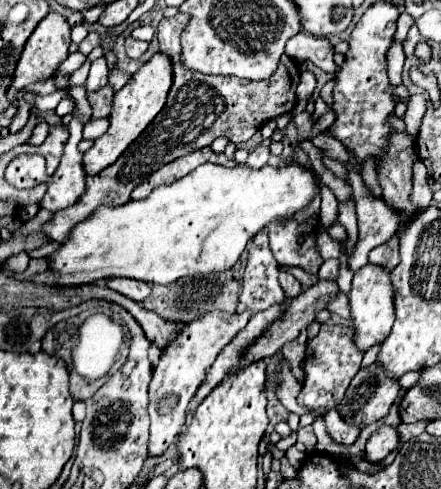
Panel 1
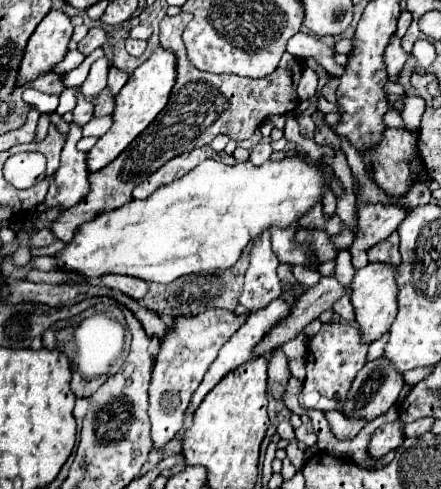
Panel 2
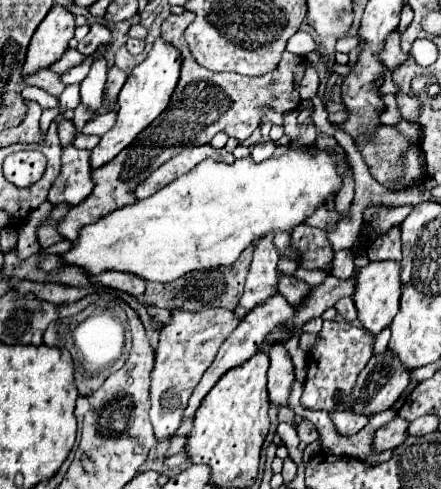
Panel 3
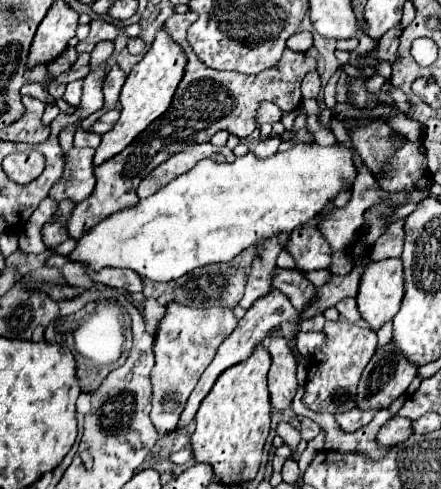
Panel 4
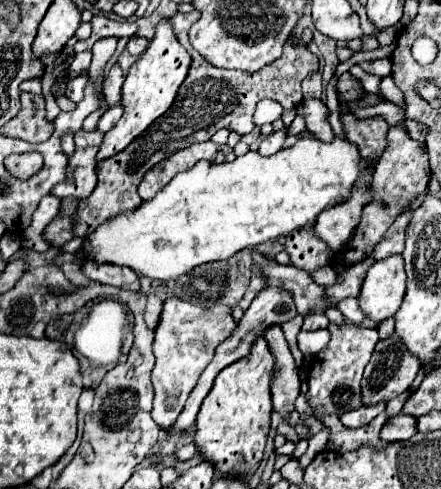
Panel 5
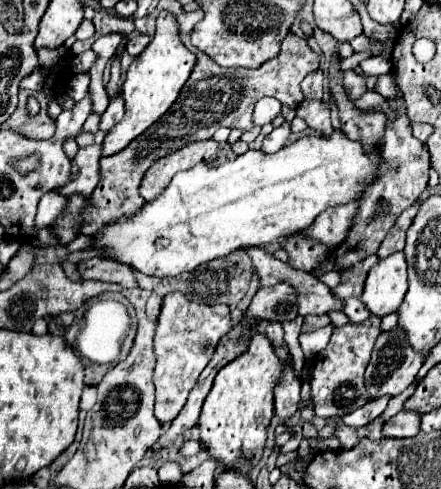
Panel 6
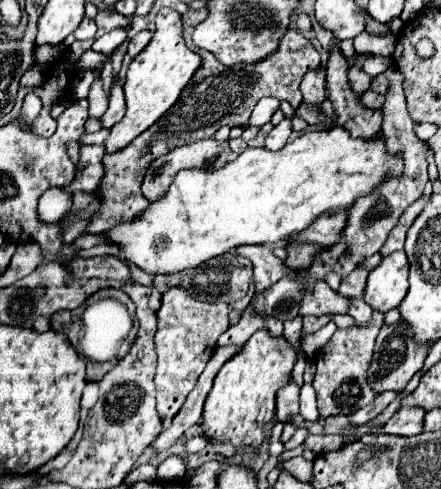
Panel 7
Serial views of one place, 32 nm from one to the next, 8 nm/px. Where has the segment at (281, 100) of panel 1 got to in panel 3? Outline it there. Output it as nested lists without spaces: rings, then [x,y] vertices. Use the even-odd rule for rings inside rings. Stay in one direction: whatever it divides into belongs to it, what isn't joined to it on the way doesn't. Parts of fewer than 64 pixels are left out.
[[[182,12],[178,16],[168,16],[162,22],[164,42],[178,48],[180,58],[182,58],[180,80],[170,98],[168,110],[164,110],[144,132],[140,132],[136,136],[136,150],[122,150],[106,166],[92,170],[92,182],[94,182],[92,194],[88,198],[84,198],[78,206],[72,206],[68,210],[68,214],[56,224],[56,230],[64,240],[76,240],[82,226],[92,224],[100,216],[114,212],[126,204],[132,204],[136,200],[134,188],[142,180],[146,180],[146,176],[150,172],[154,172],[166,160],[176,156],[180,152],[176,148],[210,144],[210,140],[218,132],[226,132],[228,136],[242,142],[258,128],[264,108],[272,108],[282,114],[298,108],[298,104],[300,104],[298,82],[304,76],[300,64],[304,64],[304,70],[308,68],[308,62],[304,58],[284,52],[278,68],[274,72],[268,72],[258,78],[238,76],[238,74],[230,74],[230,72],[222,72],[222,74],[208,72],[204,68],[198,68],[198,64],[192,60],[192,56],[188,56],[188,46],[184,44],[184,30],[190,24],[190,20],[192,20],[192,12]],[[238,116],[248,118],[248,122],[246,122],[248,128],[240,128]]]

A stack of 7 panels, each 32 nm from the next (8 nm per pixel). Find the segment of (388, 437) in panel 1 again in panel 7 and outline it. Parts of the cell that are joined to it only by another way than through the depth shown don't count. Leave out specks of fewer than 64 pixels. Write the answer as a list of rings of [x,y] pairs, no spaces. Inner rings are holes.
[[[400,408],[382,428],[384,434],[394,434],[394,436],[416,436],[422,432],[422,422],[424,414],[420,408]]]

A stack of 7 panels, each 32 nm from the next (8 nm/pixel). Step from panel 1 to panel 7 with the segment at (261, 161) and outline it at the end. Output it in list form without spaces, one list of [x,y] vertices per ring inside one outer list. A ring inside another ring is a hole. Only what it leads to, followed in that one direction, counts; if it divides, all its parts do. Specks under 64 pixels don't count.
[[[284,118],[284,120],[282,120],[278,126],[274,126],[272,132],[266,136],[266,140],[264,140],[264,148],[268,148],[268,150],[280,150],[280,148],[288,142],[290,134],[292,134],[290,118]]]

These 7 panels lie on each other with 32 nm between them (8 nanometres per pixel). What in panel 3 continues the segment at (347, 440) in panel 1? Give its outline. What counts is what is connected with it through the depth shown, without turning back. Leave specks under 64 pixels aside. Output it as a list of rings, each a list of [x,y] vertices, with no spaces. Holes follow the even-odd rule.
[[[332,412],[332,424],[340,436],[352,436],[368,424],[368,416],[352,416],[352,412]]]

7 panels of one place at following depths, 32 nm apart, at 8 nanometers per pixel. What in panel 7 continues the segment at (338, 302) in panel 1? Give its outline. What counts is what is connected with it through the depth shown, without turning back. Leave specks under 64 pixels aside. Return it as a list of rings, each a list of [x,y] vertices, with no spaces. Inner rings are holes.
[[[350,298],[348,314],[356,320],[356,324],[368,324],[372,320],[372,308],[368,308],[362,298]]]

